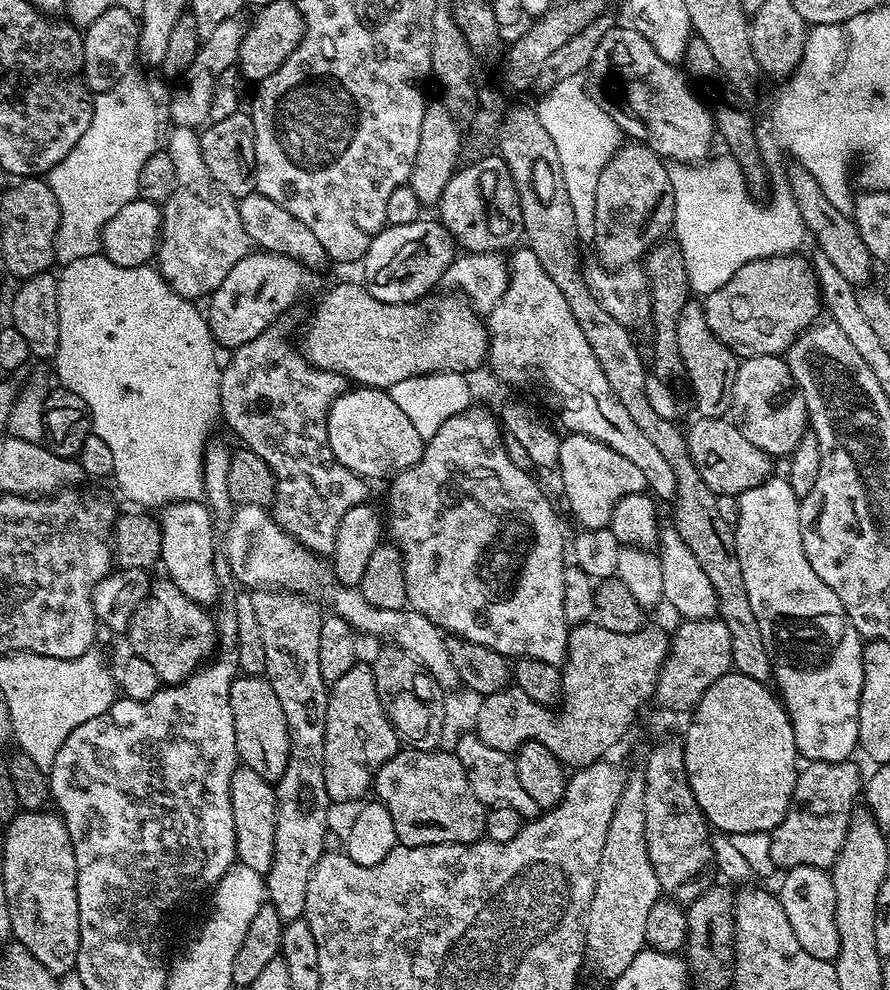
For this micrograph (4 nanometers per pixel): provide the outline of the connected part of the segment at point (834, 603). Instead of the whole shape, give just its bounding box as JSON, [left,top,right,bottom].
[734,474,864,764]

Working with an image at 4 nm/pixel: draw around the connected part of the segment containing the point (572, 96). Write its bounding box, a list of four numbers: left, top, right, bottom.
[534,71,620,238]

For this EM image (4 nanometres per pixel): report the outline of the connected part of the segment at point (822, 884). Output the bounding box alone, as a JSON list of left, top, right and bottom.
[778,866,840,961]

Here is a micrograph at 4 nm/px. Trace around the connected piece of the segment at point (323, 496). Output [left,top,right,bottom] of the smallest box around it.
[219,326,369,554]

